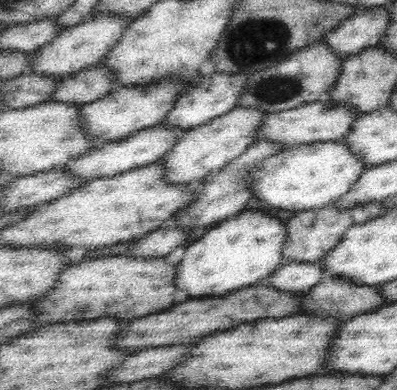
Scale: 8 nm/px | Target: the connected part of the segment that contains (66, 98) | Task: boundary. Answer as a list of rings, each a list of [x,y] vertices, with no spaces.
[[[93,66],[66,76],[50,101],[66,104],[88,104],[116,90],[114,72],[106,66]]]

